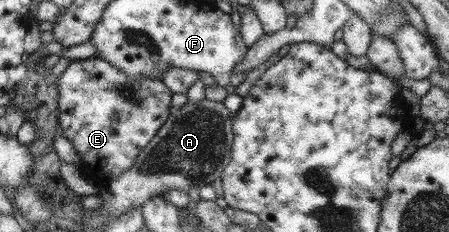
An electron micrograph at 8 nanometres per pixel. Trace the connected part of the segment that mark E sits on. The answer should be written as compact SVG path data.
M102 59L71 60L56 79L58 89L58 120L62 136L81 157L80 170L91 177L99 189L134 162L135 156L149 143L171 110L172 91L157 79L129 79L122 71Z

